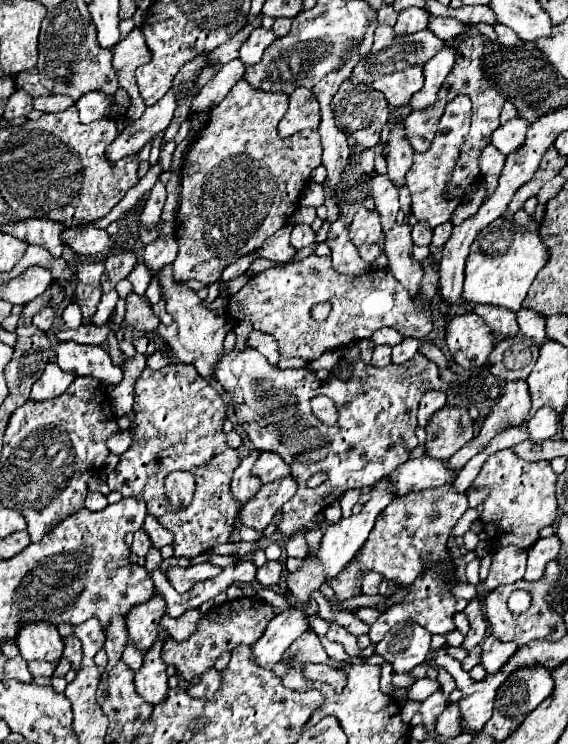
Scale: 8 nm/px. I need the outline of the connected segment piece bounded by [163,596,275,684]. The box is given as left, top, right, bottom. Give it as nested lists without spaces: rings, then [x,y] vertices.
[[[237,598],[231,602],[225,602],[221,606],[213,606],[203,618],[197,622],[197,630],[183,642],[177,642],[175,638],[165,638],[163,640],[163,662],[173,666],[177,674],[187,682],[187,684],[197,684],[201,674],[209,668],[213,668],[215,660],[227,652],[233,650],[239,644],[251,644],[263,630],[267,628],[267,622],[275,616],[275,608],[261,598]]]

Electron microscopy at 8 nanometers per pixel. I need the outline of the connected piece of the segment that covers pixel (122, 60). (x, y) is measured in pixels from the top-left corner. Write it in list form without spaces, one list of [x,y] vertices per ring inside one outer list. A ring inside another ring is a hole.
[[[135,28],[127,38],[119,40],[113,50],[113,68],[119,76],[119,86],[125,88],[131,96],[131,106],[127,108],[127,114],[131,120],[139,118],[145,110],[145,102],[137,90],[135,82],[135,70],[143,64],[147,64],[151,58],[151,52],[143,40],[143,32]]]

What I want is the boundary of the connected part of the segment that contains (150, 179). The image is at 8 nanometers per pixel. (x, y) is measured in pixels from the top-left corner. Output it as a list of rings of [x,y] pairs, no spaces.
[[[159,164],[151,166],[151,170],[149,170],[131,190],[127,190],[127,194],[121,198],[121,202],[119,202],[105,218],[93,222],[93,225],[97,228],[106,229],[111,222],[119,220],[125,212],[133,210],[133,208],[139,204],[139,200],[155,186],[155,182],[159,180],[159,174],[161,174],[161,166],[159,166]]]

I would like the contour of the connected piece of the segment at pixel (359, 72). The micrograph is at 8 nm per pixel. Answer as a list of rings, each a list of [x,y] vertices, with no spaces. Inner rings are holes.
[[[377,26],[375,30],[375,42],[367,58],[361,58],[359,64],[353,70],[355,82],[363,82],[371,86],[373,90],[379,90],[385,94],[387,102],[395,108],[405,106],[409,98],[423,88],[423,64],[433,58],[441,48],[443,40],[437,38],[431,30],[421,30],[407,36],[395,36],[391,26]]]

